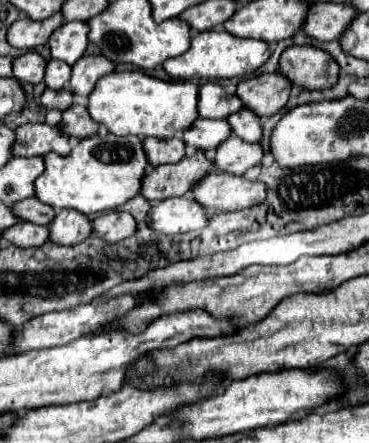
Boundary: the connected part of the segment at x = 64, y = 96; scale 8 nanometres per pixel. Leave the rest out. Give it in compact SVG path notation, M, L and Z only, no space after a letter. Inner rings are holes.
M46 88L46 92L42 94L42 104L48 106L48 108L68 110L68 106L72 106L72 102L74 102L74 94L68 88L64 88L64 90L50 90L50 88Z

